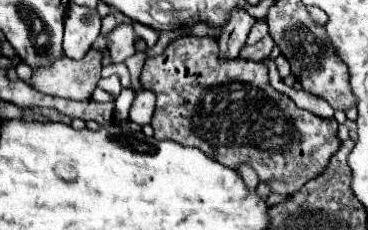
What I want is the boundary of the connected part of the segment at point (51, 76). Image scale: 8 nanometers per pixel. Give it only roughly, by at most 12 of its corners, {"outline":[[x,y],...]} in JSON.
{"outline":[[60,57],[34,69],[30,85],[54,97],[90,99],[102,57]]}

